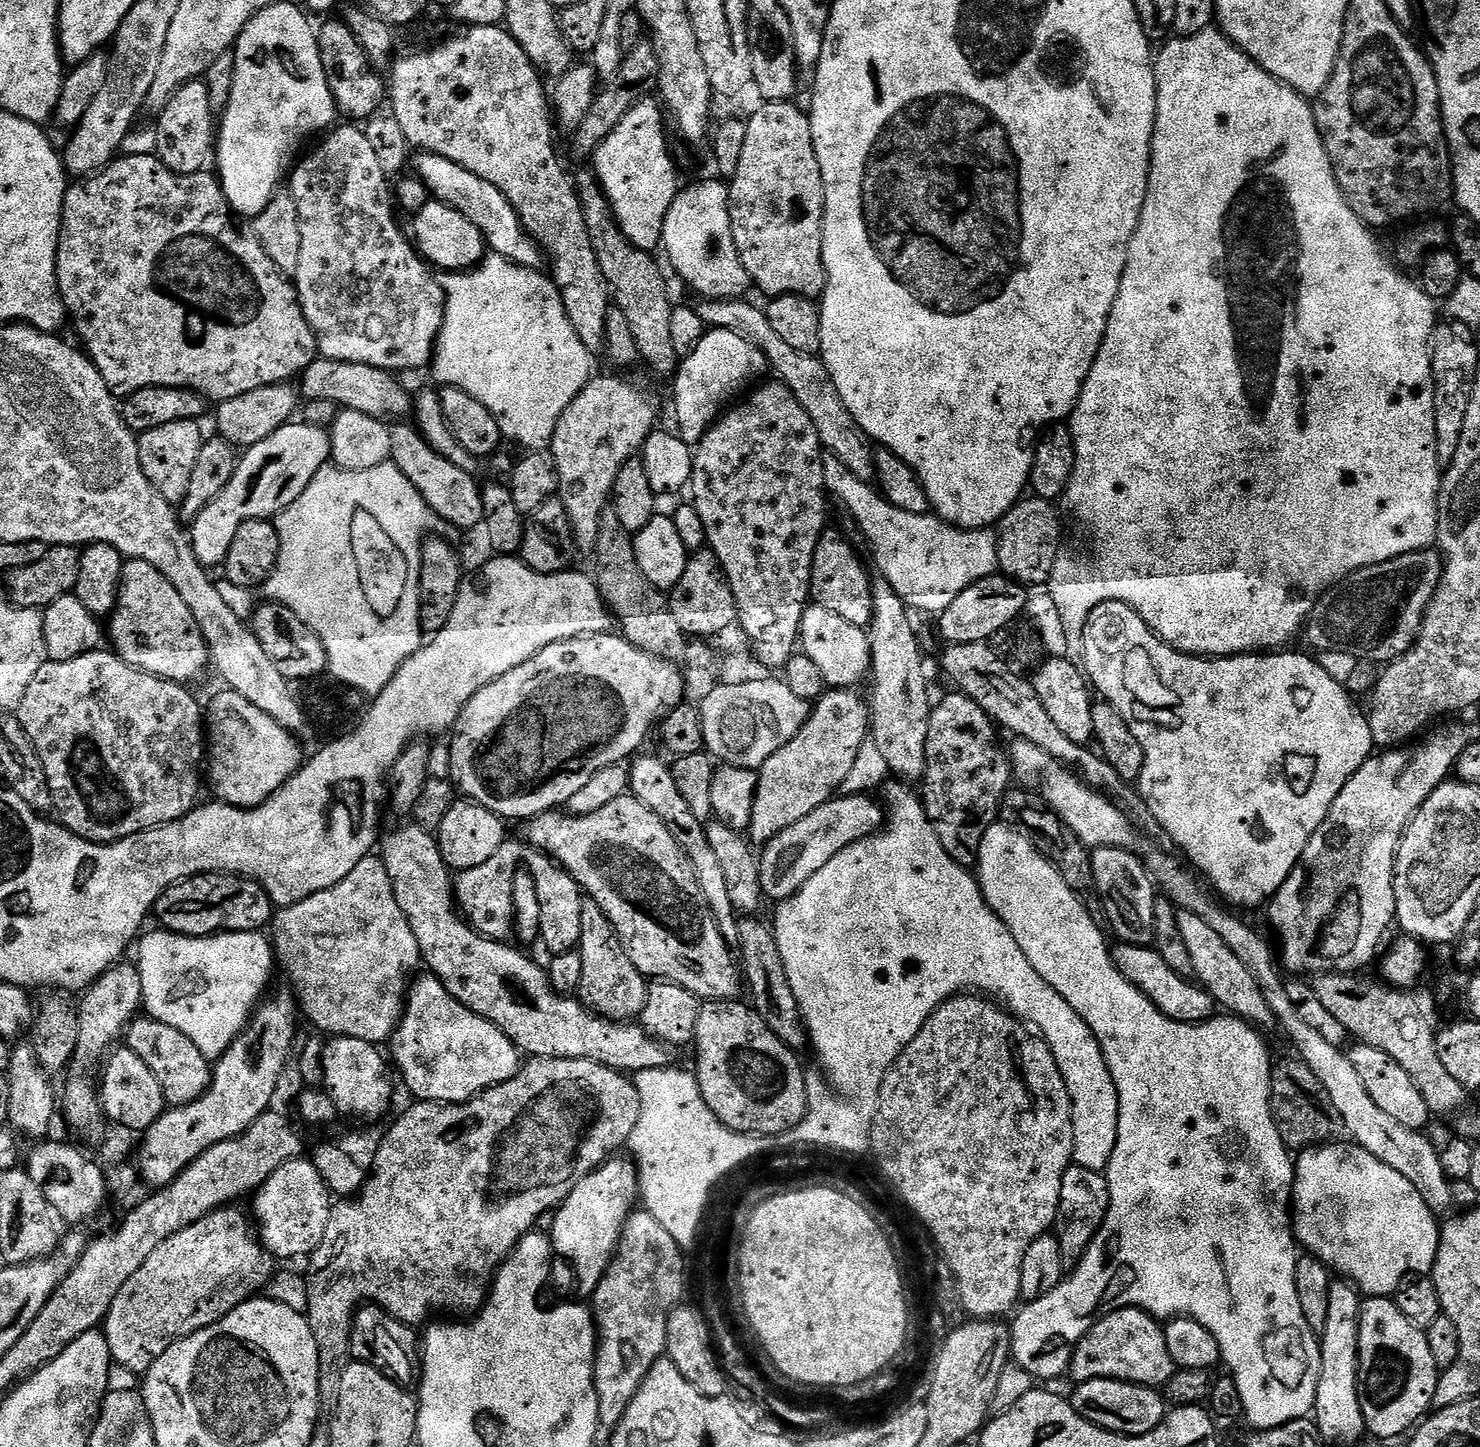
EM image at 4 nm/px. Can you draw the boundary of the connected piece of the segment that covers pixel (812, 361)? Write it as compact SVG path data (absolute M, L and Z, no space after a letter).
M708 300L699 305L698 311L702 322L709 329L721 328L730 330L751 340L752 344L758 346L764 352L764 357L768 359L771 371L776 371L775 379L784 384L798 398L802 410L810 414L810 422L814 422L814 430L818 430L818 438L821 445L831 455L838 458L860 480L869 482L875 481L876 466L874 463L874 441L865 434L862 426L854 422L850 410L842 402L830 374L826 370L824 361L819 355L807 356L798 350L794 350L787 342L782 342L782 338L774 331L774 326L770 326L770 318L763 307L755 308L752 304L747 304L748 300Z

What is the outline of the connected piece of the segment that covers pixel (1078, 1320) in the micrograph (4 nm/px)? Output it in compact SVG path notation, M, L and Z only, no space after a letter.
M993 826L987 834L982 838L980 843L980 855L976 857L975 875L980 883L980 893L984 895L984 900L990 906L990 910L994 910L994 914L998 914L1000 921L1006 926L1006 930L1010 930L1010 934L1014 934L1014 942L1018 942L1018 946L1022 946L1022 954L1026 954L1026 958L1030 962L1030 966L1034 966L1034 970L1038 970L1038 974L1042 974L1042 978L1050 986L1054 986L1054 990L1058 990L1058 994L1062 994L1062 998L1066 998L1066 1002L1070 1002L1070 1006L1074 1006L1074 1010L1082 1018L1082 1022L1086 1022L1086 1026L1090 1026L1090 1030L1094 1034L1094 1038L1098 1038L1098 1046L1102 1050L1102 1054L1106 1058L1106 1066L1110 1070L1110 1078L1114 1082L1114 1086L1118 1090L1118 1138L1114 1142L1114 1154L1110 1158L1106 1169L1108 1177L1108 1189L1110 1190L1110 1206L1106 1218L1102 1222L1102 1226L1098 1230L1098 1234L1090 1242L1090 1246L1083 1249L1082 1255L1075 1261L1076 1269L1069 1271L1064 1279L1060 1281L1059 1286L1054 1290L1050 1290L1050 1294L1046 1294L1037 1300L1027 1301L1015 1313L1016 1321L1011 1321L1010 1331L1012 1334L1012 1355L1015 1367L1026 1370L1032 1375L1033 1381L1040 1380L1056 1380L1061 1375L1067 1373L1070 1362L1072 1361L1072 1348L1078 1341L1082 1339L1086 1333L1098 1323L1102 1317L1109 1316L1111 1312L1117 1312L1119 1308L1141 1308L1143 1312L1148 1312L1157 1318L1175 1318L1178 1316L1189 1316L1194 1322L1202 1322L1202 1326L1206 1326L1206 1330L1210 1330L1210 1334L1214 1334L1214 1339L1218 1341L1220 1354L1223 1363L1228 1363L1227 1371L1230 1373L1233 1380L1238 1386L1238 1394L1242 1394L1242 1402L1244 1403L1243 1419L1249 1420L1256 1430L1266 1428L1277 1428L1291 1420L1303 1420L1315 1409L1316 1406L1316 1379L1320 1376L1320 1367L1322 1366L1322 1358L1320 1357L1320 1349L1318 1347L1317 1333L1309 1329L1306 1318L1300 1315L1300 1303L1298 1302L1298 1290L1292 1284L1292 1269L1294 1267L1294 1255L1292 1256L1292 1244L1294 1248L1294 1229L1292 1227L1291 1211L1284 1212L1284 1204L1286 1206L1292 1204L1292 1181L1294 1179L1294 1160L1291 1155L1286 1154L1284 1143L1282 1142L1282 1134L1276 1132L1276 1123L1270 1114L1270 1063L1268 1064L1268 1048L1264 1044L1260 1044L1261 1033L1257 1029L1246 1026L1244 1021L1235 1018L1229 1018L1227 1015L1220 1014L1210 1020L1205 1020L1202 1024L1183 1024L1177 1020L1166 1018L1166 1014L1162 1014L1158 1010L1158 1006L1154 1006L1154 1002L1150 1002L1150 998L1146 998L1146 994L1142 994L1142 990L1138 990L1130 982L1126 982L1126 978L1122 978L1122 974L1117 970L1116 965L1112 963L1112 953L1110 944L1104 941L1101 925L1095 924L1092 920L1092 913L1088 911L1085 901L1074 890L1070 890L1070 886L1066 886L1066 882L1062 878L1062 874L1058 874L1056 865L1051 864L1043 854L1038 850L1034 850L1034 846L1030 846L1030 842L1020 832L1016 831L1014 840L1008 840L1007 826Z

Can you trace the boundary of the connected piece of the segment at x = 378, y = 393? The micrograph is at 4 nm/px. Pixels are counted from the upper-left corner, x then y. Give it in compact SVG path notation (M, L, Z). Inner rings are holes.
M317 358L300 373L298 392L304 400L318 398L322 402L334 402L341 410L370 414L370 418L388 422L403 421L403 416L411 417L414 412L414 396L400 385L393 373L358 362L334 362Z

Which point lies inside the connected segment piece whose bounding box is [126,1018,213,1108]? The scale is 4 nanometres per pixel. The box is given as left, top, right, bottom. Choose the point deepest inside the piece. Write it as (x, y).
(184, 1073)

